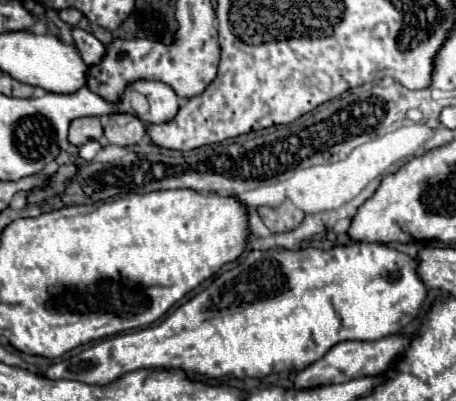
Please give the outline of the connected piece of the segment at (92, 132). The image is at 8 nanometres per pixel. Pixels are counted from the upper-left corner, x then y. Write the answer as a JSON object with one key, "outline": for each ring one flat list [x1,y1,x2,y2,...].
{"outline":[[78,118,70,124,68,140,74,146,82,146,88,140,100,140,102,138,102,124,98,118]]}

